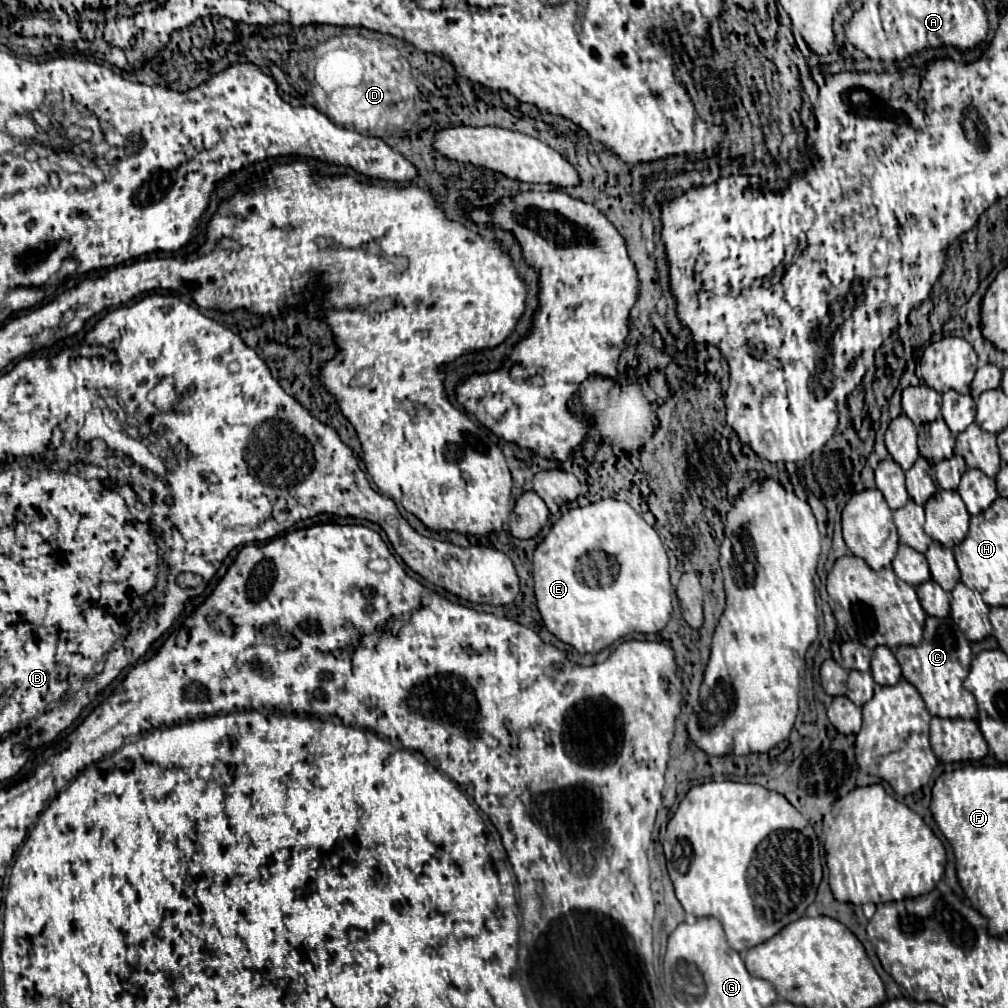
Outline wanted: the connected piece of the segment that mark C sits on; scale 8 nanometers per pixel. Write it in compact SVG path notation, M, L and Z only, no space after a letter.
M926 618L924 638L918 646L900 646L896 650L896 660L902 668L902 676L916 686L928 712L938 718L978 718L976 698L964 688L964 680L970 670L972 650L970 642L962 630L952 622L952 618Z

